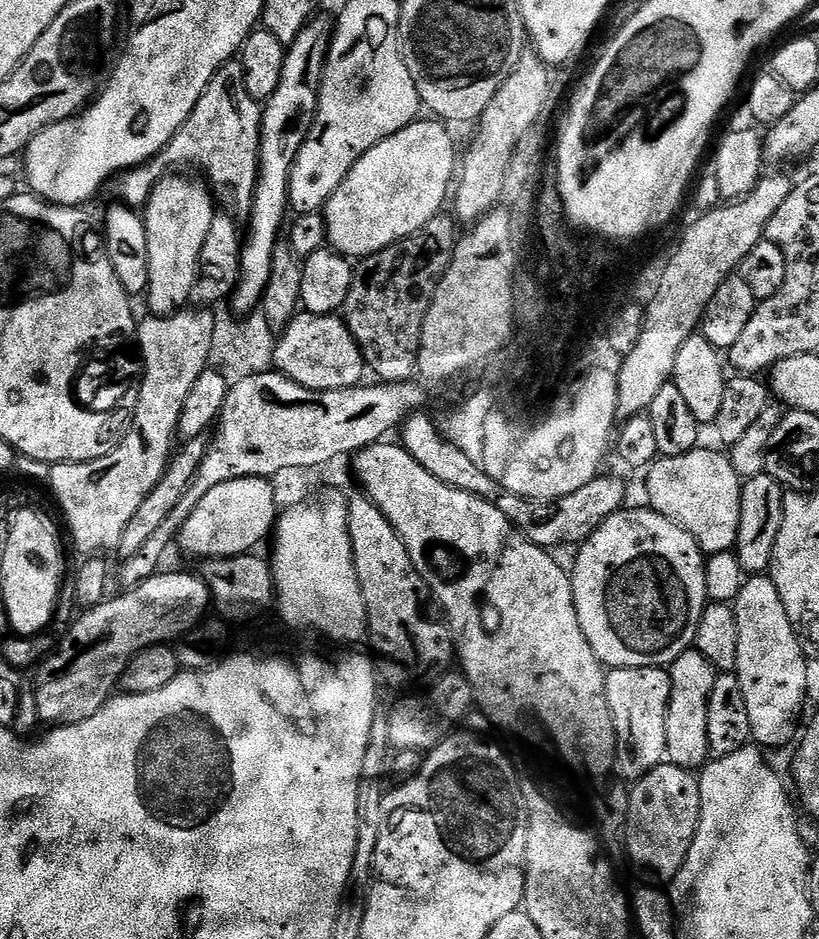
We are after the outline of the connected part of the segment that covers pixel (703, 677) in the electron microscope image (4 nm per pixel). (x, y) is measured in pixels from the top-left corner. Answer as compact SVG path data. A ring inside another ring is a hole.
M689 650L676 659L670 671L672 674L672 710L670 713L672 753L670 760L680 768L700 770L710 760L710 745L705 732L708 722L708 702L712 699L712 692L718 683L718 669L699 650ZM683 748L688 752L680 752Z

